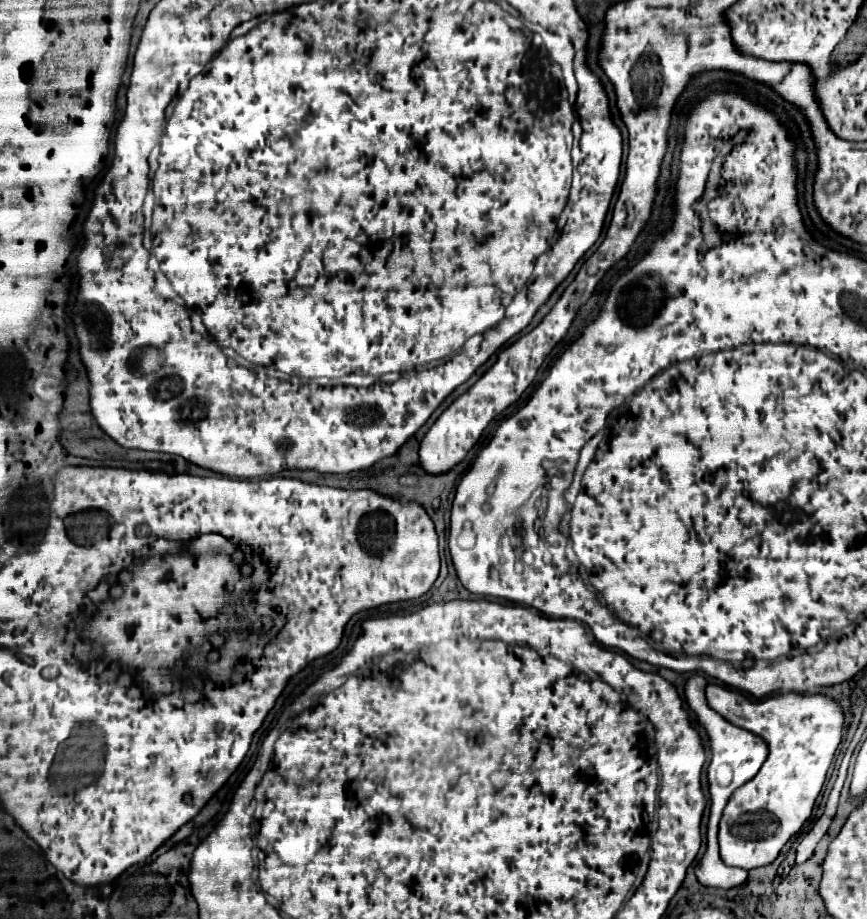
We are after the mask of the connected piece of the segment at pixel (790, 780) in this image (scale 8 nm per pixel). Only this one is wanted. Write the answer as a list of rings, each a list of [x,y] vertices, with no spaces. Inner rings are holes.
[[[708,685],[708,705],[736,727],[760,735],[770,745],[770,763],[746,785],[742,785],[728,801],[720,819],[720,855],[726,865],[754,869],[772,863],[786,841],[800,831],[810,817],[814,801],[824,785],[826,771],[842,735],[842,709],[834,699],[824,695],[772,695],[768,699],[752,699],[730,687]],[[768,825],[768,839],[762,827]]]

